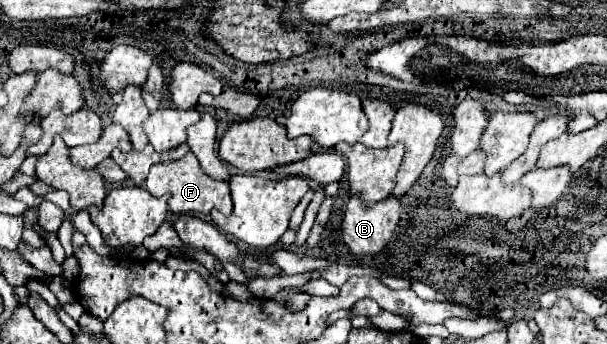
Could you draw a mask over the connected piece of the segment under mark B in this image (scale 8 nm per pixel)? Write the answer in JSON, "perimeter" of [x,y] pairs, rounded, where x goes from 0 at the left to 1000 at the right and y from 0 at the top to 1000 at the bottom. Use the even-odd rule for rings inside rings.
{"perimeter":[[[580,573],[563,642],[567,706],[583,741],[619,741],[643,706],[656,642],[659,590],[649,573],[639,573],[610,608],[600,608],[596,590]]]}

